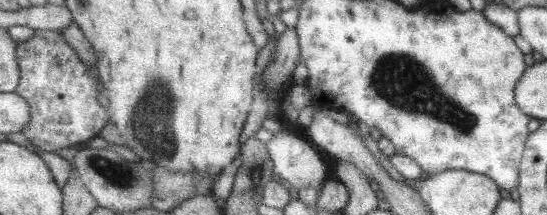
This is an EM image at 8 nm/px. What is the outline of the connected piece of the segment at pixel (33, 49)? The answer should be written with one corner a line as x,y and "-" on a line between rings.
37,30
37,35
26,42
19,43
18,60
21,65
21,83
17,93
23,96
32,109
32,121
22,131
31,143
47,152
72,148
74,144
84,144
100,136
100,132
110,123
109,111
100,104
98,96
102,91
98,76
92,76
88,65
72,48
60,31

